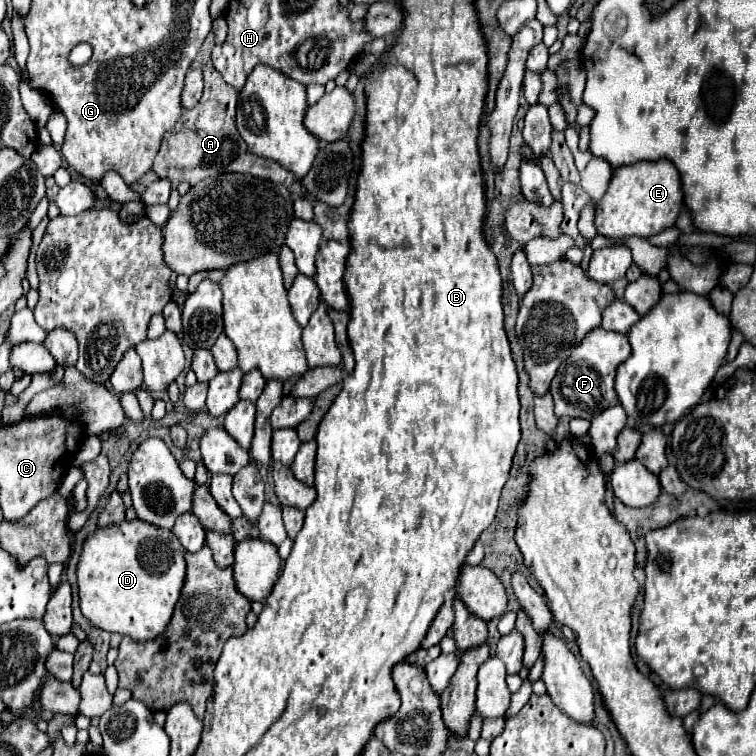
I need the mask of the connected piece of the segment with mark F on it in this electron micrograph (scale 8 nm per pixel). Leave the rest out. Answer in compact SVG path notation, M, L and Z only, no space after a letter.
M603 328L591 330L585 340L571 352L571 356L561 364L557 376L551 382L551 396L555 400L555 416L557 418L593 418L597 412L609 408L609 404L617 404L617 394L613 388L613 380L617 374L617 366L631 356L631 346L625 334L607 332Z

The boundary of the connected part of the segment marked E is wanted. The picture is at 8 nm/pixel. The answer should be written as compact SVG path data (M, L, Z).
M669 160L657 162L635 162L619 166L613 172L605 196L595 206L595 228L597 234L617 240L625 236L649 238L653 234L671 228L683 206L681 176Z

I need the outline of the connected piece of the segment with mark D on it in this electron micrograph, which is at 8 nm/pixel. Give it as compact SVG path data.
M139 518L123 520L121 524L113 524L109 528L97 528L83 542L83 552L77 564L77 584L81 598L83 616L101 630L117 632L123 636L131 636L137 642L147 642L159 636L171 620L173 606L179 600L183 580L185 580L185 550L181 542L171 530L157 528Z

